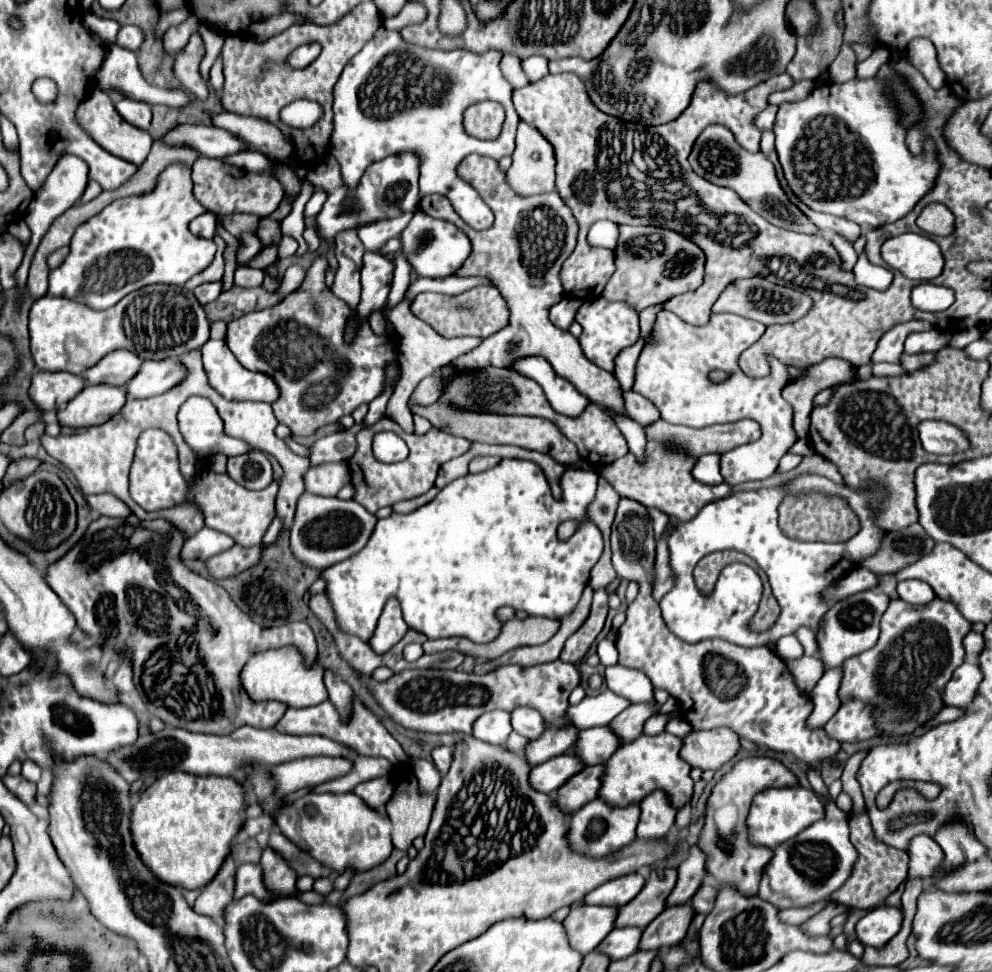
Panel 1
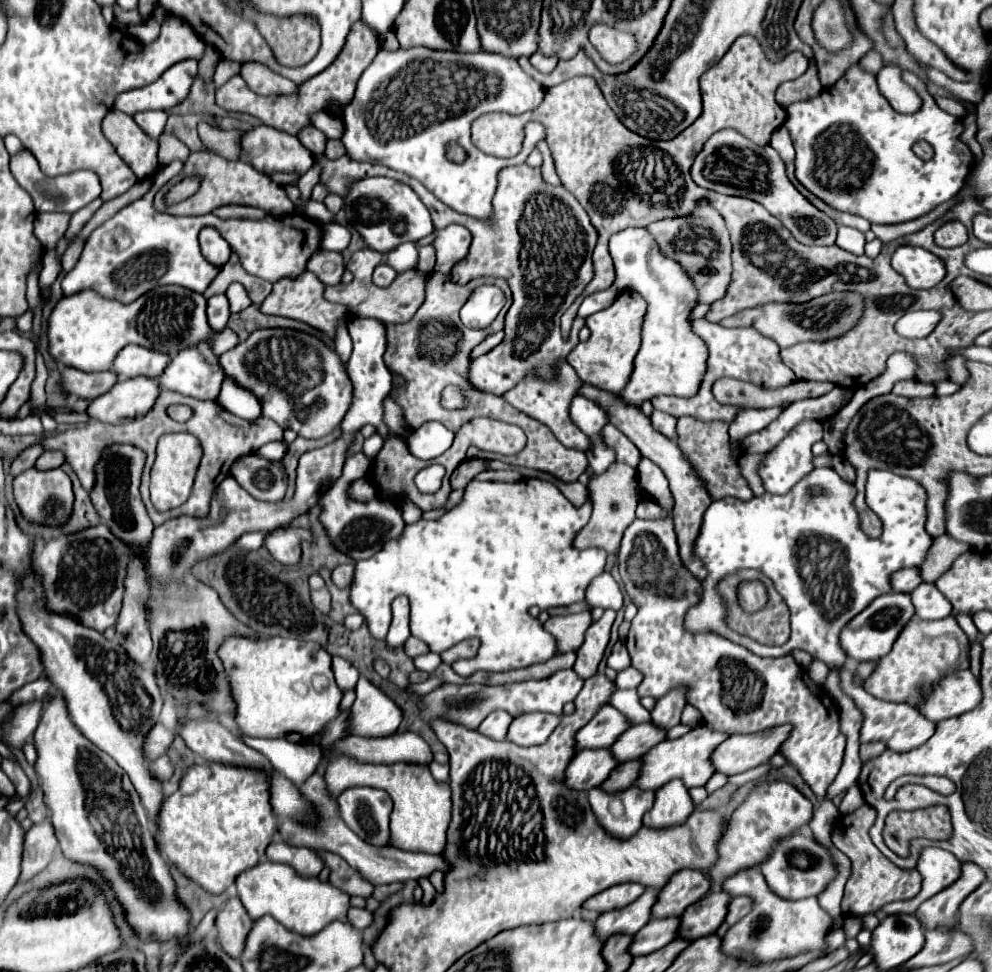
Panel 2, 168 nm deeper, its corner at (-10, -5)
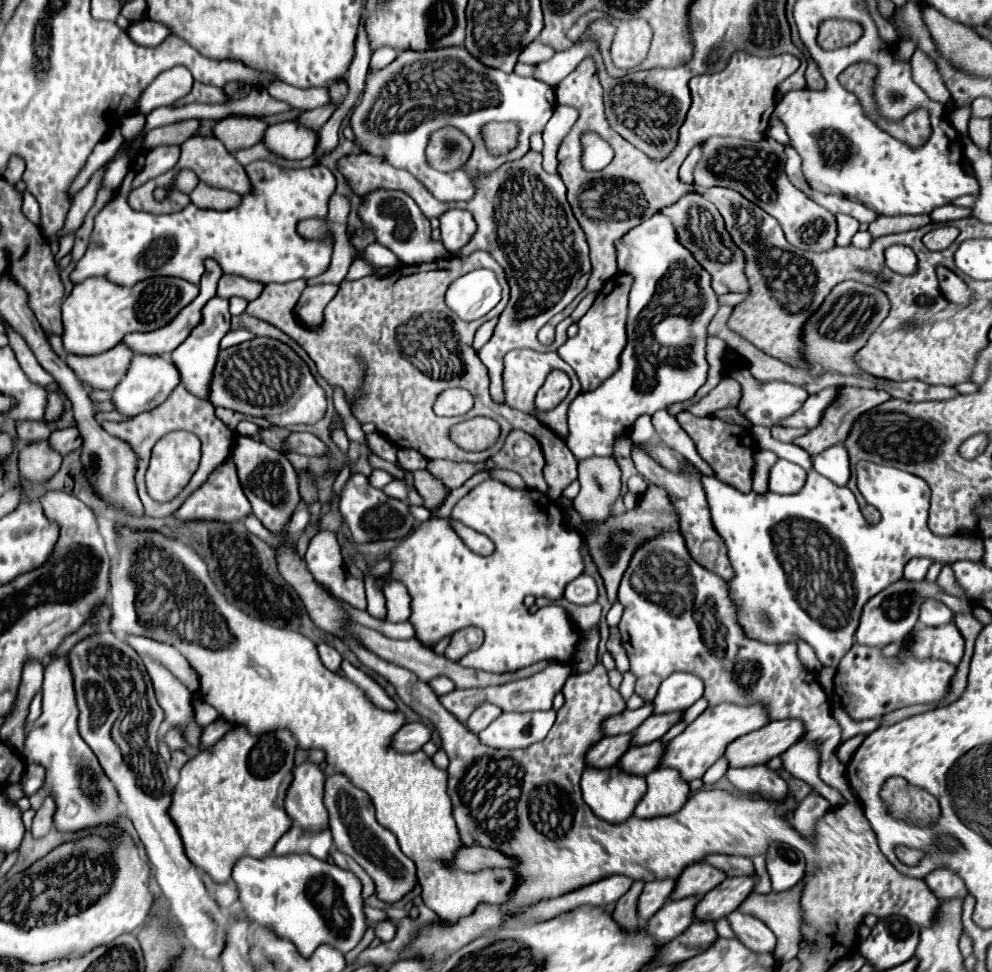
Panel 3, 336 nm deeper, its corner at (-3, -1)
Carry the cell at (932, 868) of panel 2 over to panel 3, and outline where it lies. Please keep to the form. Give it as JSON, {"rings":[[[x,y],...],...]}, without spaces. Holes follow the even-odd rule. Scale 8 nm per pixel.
{"rings":[[[937,869],[935,873],[927,875],[925,883],[929,885],[929,889],[941,901],[951,901],[951,899],[963,899],[963,897],[967,897],[965,883],[955,873],[951,873],[949,869]]]}

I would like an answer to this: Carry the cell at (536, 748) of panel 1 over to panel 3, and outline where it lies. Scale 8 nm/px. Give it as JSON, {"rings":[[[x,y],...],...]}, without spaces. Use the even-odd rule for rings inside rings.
{"rings":[[[645,703],[643,707],[629,711],[625,709],[623,713],[611,717],[605,723],[605,735],[621,735],[621,733],[633,733],[649,715],[653,713],[653,703]]]}

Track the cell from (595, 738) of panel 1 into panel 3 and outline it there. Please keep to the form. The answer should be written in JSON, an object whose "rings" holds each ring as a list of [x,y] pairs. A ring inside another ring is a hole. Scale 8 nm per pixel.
{"rings":[[[673,711],[673,713],[663,713],[663,715],[651,715],[635,733],[635,745],[645,745],[651,741],[661,739],[675,723],[679,723],[683,717],[683,711]]]}

